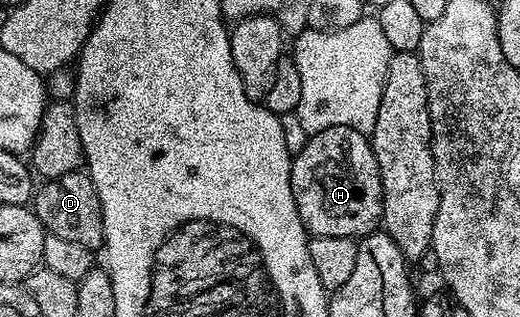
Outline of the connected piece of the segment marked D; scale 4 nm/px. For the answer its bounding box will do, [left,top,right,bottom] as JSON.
[32,169,106,252]

